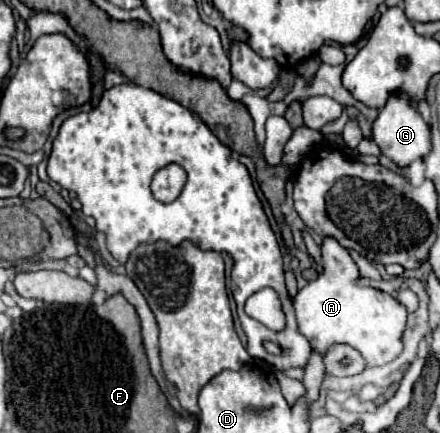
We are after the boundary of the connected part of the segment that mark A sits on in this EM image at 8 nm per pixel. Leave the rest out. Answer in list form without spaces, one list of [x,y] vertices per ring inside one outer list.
[[[323,238],[323,272],[317,280],[309,282],[295,296],[295,314],[299,332],[311,342],[315,350],[321,354],[335,342],[351,344],[361,352],[367,366],[381,366],[391,362],[403,350],[403,330],[407,310],[387,292],[359,286],[355,280],[359,278],[359,270],[349,256],[349,252],[335,240]]]

